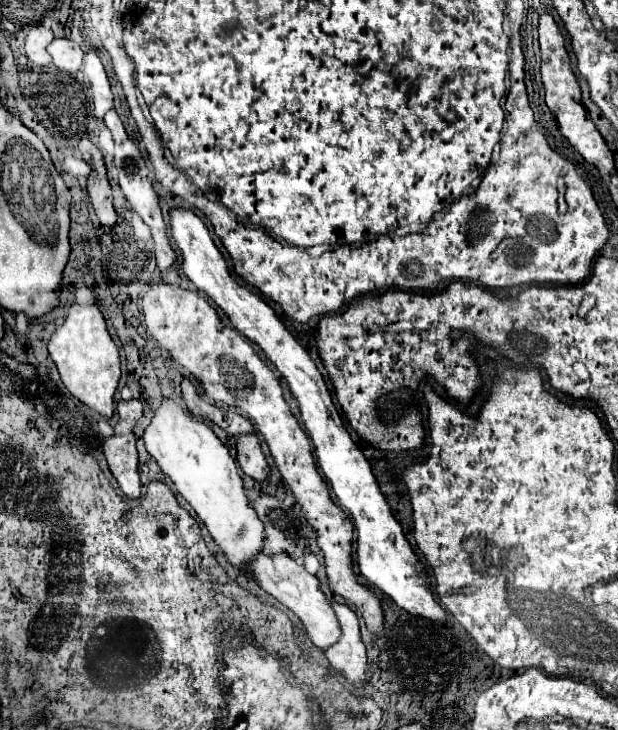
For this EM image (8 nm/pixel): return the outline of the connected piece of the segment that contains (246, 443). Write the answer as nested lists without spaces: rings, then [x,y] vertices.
[[[255,433],[239,437],[237,463],[241,465],[243,473],[253,477],[255,481],[267,481],[269,479],[269,465],[265,461],[265,455],[261,451],[261,445],[259,445],[259,439]]]

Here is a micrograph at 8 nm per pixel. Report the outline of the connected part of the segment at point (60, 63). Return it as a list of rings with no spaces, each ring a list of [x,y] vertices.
[[[55,39],[49,45],[49,53],[53,57],[53,65],[67,73],[79,71],[83,63],[83,55],[85,55],[83,49],[71,39]]]

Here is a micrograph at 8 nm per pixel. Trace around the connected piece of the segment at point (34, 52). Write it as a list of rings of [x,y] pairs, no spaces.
[[[41,24],[25,27],[24,52],[31,63],[35,65],[48,65],[51,57],[46,56],[46,47],[54,40],[51,30],[44,28]]]

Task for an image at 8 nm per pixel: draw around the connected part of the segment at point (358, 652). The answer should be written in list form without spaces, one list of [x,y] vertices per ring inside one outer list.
[[[331,603],[331,607],[337,613],[343,635],[339,643],[335,643],[335,647],[329,647],[325,651],[325,655],[337,673],[341,673],[349,683],[361,689],[367,683],[367,657],[365,645],[361,643],[359,635],[357,615],[347,605]]]

